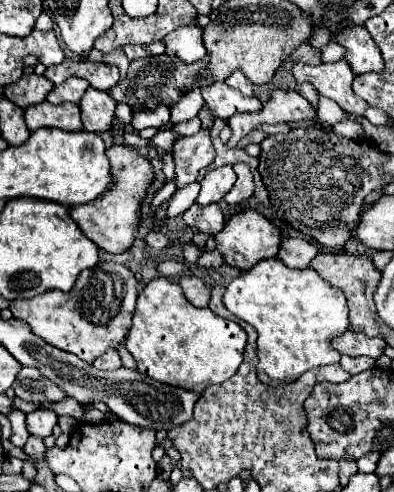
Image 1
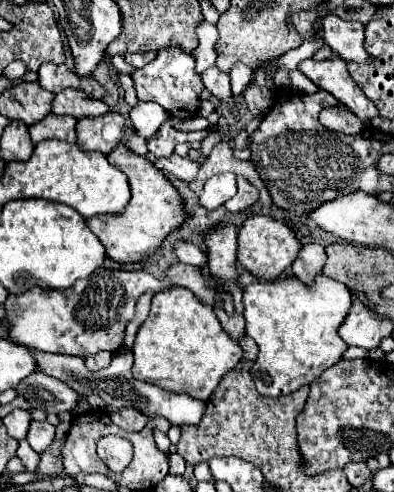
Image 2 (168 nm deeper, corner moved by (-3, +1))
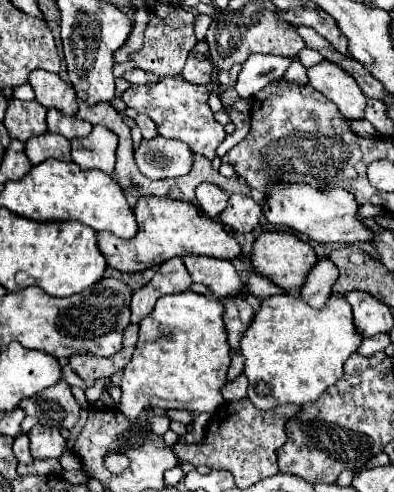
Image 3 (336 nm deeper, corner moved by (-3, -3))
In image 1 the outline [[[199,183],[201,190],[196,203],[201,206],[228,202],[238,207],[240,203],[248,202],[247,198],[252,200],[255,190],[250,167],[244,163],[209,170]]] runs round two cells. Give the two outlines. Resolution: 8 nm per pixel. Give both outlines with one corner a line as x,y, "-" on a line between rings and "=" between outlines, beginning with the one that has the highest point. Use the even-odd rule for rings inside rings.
236,163
233,165
233,170
237,175
236,183
231,188
230,192
223,198
224,204
235,204
236,207
242,202
252,200
254,193
254,182
250,167
244,163
=
224,166
215,170
209,170
199,183
201,190
196,199
196,203
201,206
209,204
222,204
224,196
230,192
236,183
237,175
233,166

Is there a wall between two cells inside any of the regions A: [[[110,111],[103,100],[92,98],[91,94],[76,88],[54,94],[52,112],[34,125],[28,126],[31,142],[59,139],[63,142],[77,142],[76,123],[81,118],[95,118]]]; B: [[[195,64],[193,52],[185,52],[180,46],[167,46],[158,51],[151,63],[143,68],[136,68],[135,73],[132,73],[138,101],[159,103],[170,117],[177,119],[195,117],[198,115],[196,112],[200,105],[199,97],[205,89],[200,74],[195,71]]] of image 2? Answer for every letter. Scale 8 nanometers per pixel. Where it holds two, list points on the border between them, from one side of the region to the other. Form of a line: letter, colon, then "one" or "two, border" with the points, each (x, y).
A: two, border (51, 112), (60, 115), (70, 114), (78, 119)
B: one

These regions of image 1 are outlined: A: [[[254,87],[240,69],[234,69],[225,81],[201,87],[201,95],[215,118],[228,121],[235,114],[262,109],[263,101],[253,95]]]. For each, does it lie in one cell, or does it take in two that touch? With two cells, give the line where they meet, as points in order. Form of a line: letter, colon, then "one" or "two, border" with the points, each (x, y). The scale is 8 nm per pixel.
A: two, border (224, 81), (245, 95), (252, 96)

